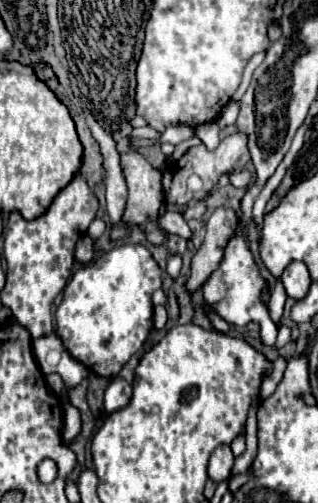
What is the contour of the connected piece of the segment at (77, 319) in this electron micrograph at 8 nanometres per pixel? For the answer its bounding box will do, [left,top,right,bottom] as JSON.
[55,244,161,378]

